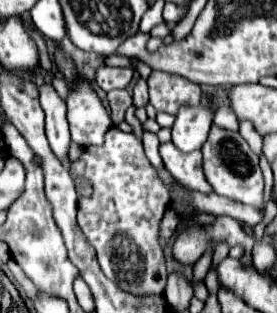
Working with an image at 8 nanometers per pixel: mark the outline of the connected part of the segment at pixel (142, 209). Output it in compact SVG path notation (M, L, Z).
M111 127L105 135L105 143L101 147L89 147L85 149L83 157L79 161L73 161L71 165L73 175L81 175L91 181L93 195L89 199L79 201L79 213L77 223L89 243L97 251L99 265L103 273L123 291L133 293L137 297L161 297L165 293L165 281L167 281L167 261L165 253L157 243L157 229L159 221L171 203L169 191L157 177L157 171L149 163L143 151L143 143L135 139L133 133L123 133L117 127Z

